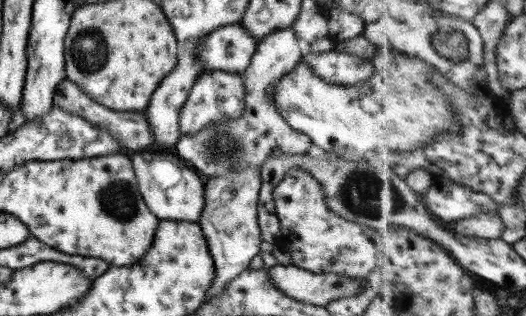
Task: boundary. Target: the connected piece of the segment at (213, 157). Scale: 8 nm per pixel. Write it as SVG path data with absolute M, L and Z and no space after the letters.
M290 26L260 39L242 74L244 111L241 116L221 119L218 123L204 126L197 132L180 135L174 143L177 156L198 172L200 177L223 177L225 172L230 172L232 168L242 164L260 170L264 161L272 156L306 154L307 148L312 144L311 139L306 134L293 130L281 118L270 95L278 80L300 62L298 41Z

